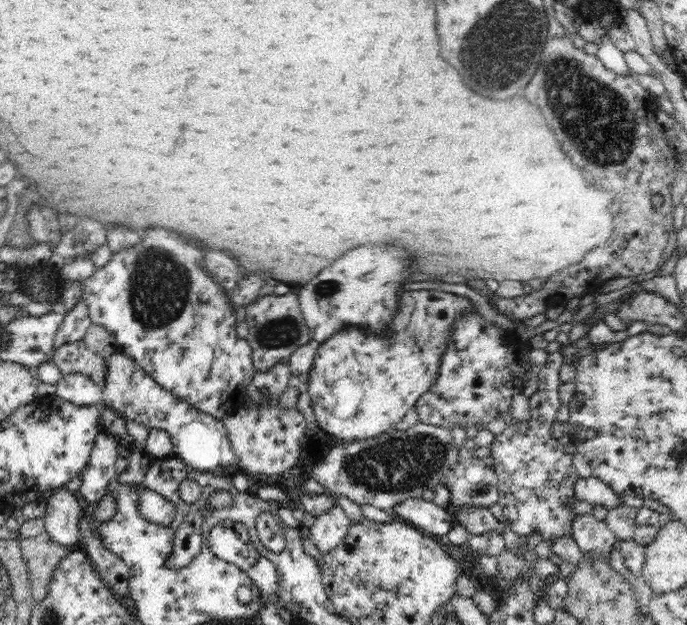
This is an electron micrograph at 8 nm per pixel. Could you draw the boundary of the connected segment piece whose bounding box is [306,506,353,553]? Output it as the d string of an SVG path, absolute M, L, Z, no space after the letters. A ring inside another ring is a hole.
M336 506L330 512L316 518L306 533L312 544L315 544L321 553L326 553L342 544L352 524L340 506Z

